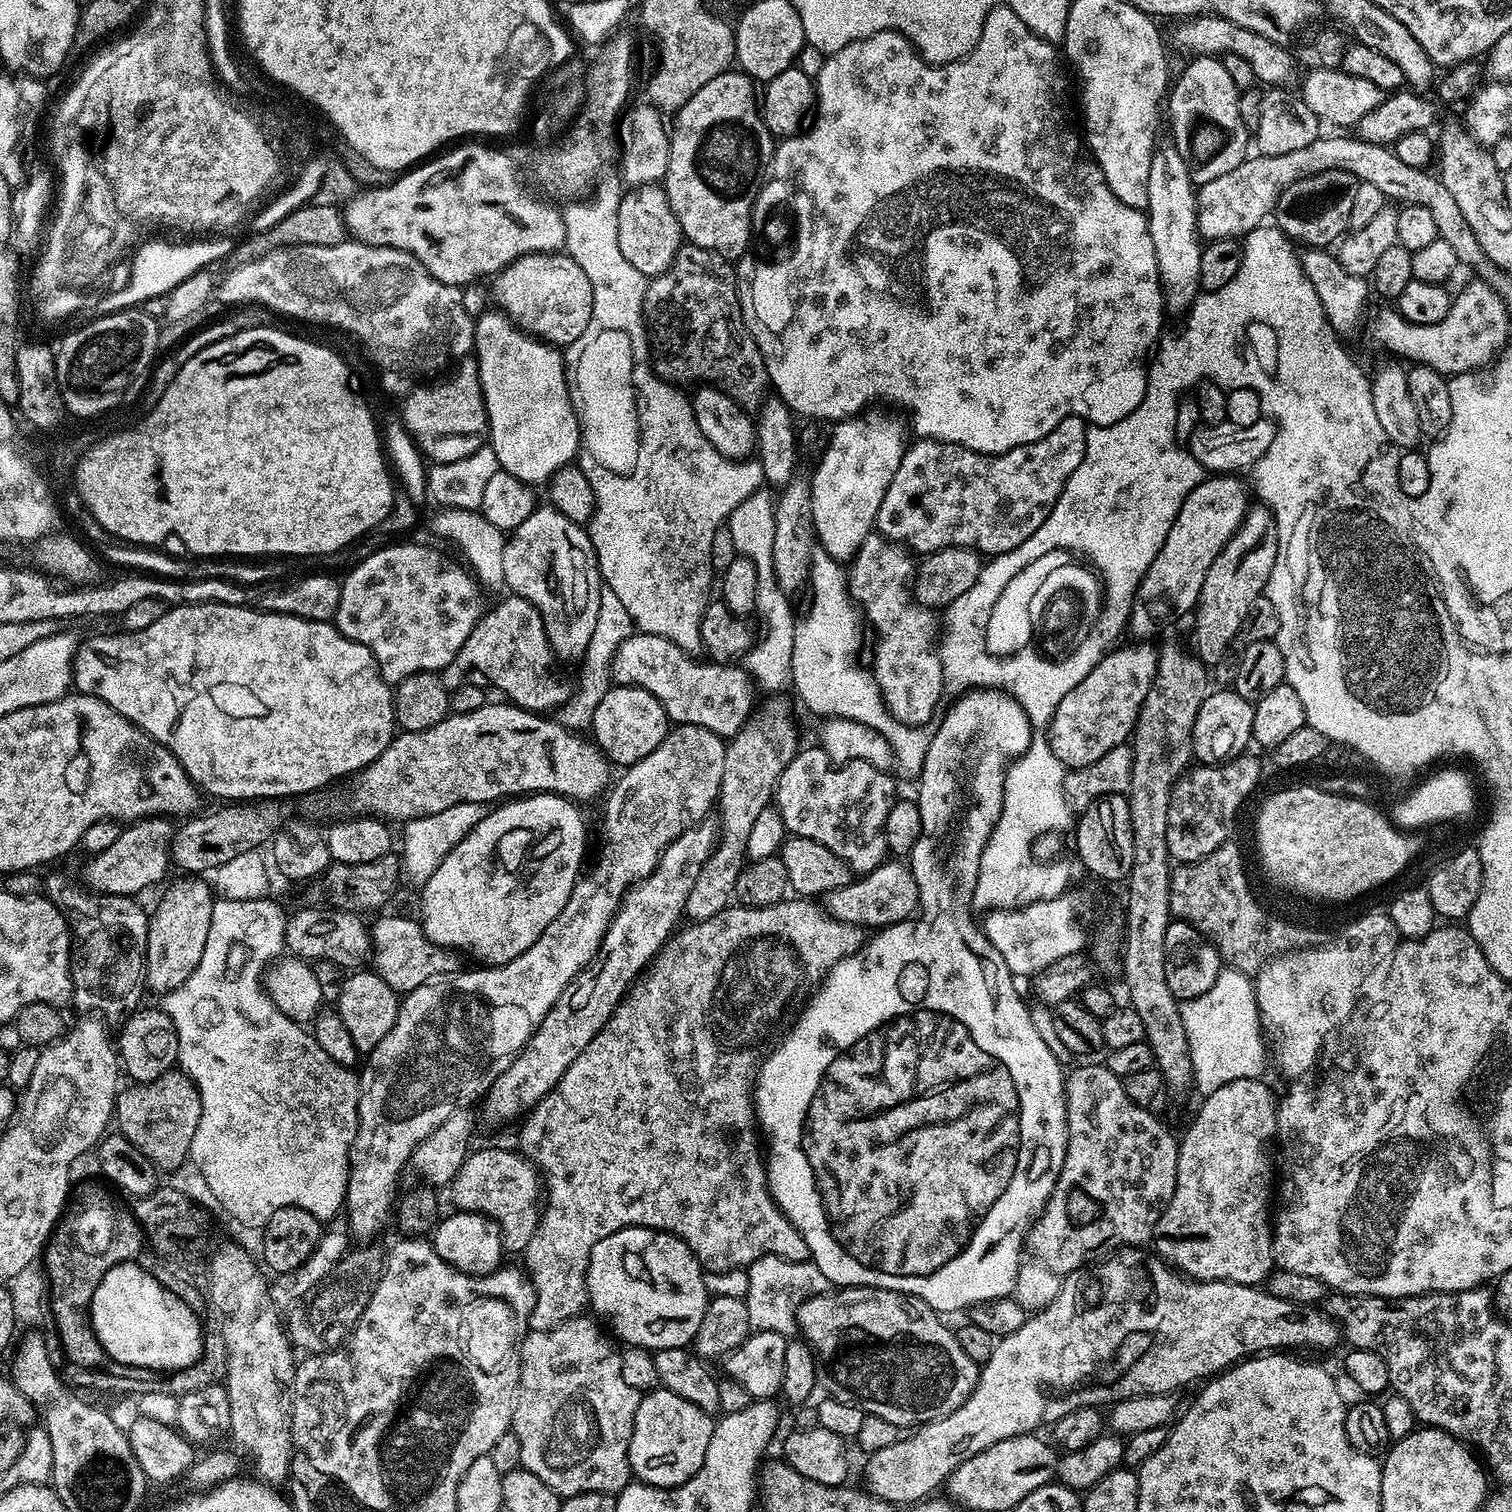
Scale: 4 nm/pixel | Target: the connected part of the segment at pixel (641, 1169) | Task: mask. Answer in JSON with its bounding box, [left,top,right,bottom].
[518,898,865,1332]

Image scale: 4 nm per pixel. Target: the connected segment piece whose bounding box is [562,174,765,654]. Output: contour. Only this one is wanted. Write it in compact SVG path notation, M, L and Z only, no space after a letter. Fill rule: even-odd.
M614 174L614 176L605 175L603 179L595 185L594 191L587 198L581 199L579 202L572 202L569 208L565 207L563 209L564 213L564 225L566 226L566 238L564 239L564 248L566 249L567 255L574 258L574 262L578 262L578 266L582 266L582 270L586 270L586 278L590 278L590 286L594 290L594 310L592 311L592 317L590 322L586 325L586 330L582 330L582 335L579 338L574 338L574 342L567 345L563 349L562 355L564 357L564 373L566 374L566 382L568 383L568 393L570 394L570 402L576 408L576 415L580 417L580 450L578 453L578 467L583 470L586 474L586 482L590 482L590 490L594 492L594 498L596 499L596 509L593 510L592 519L586 524L586 531L590 539L592 540L592 549L596 552L596 565L600 567L600 578L605 585L607 585L611 590L614 590L615 597L622 602L623 606L626 606L626 611L630 614L630 618L633 620L635 627L639 631L645 632L646 634L658 634L658 638L666 638L670 642L674 642L674 646L678 646L682 651L689 654L696 654L701 651L700 646L700 623L702 622L702 614L704 613L704 607L710 602L710 595L708 596L708 591L713 591L714 588L714 573L712 571L712 563L710 562L710 542L714 542L714 534L719 530L719 528L725 527L728 516L735 509L736 506L742 504L746 501L746 498L750 497L756 491L762 488L765 483L763 476L763 468L760 465L759 459L749 458L746 460L731 460L726 458L722 454L718 454L718 450L714 450L714 446L710 446L710 442L706 442L706 434L702 434L702 430L698 430L698 422L694 418L694 410L692 409L691 399L687 395L683 396L681 389L677 385L667 381L661 380L659 376L656 375L652 370L652 361L650 359L650 345L648 343L648 329L644 326L644 290L646 287L646 277L639 272L634 270L634 266L630 266L630 262L626 262L626 257L622 255L622 249L618 247L618 206L620 205L620 198L622 195L622 180L619 175ZM632 410L634 410L634 422L626 422L624 428L620 428L620 418L628 418L632 416ZM634 432L636 432L636 452L638 452L638 468L634 464Z

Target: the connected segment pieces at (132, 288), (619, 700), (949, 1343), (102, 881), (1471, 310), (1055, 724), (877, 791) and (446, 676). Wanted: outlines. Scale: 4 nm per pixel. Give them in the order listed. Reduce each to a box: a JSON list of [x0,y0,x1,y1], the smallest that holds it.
[[95,238,235,315],[590,684,670,766],[796,1286,981,1429],[84,816,173,897],[1367,278,1510,377],[1046,642,1158,769],[774,746,898,874],[439,594,574,714]]

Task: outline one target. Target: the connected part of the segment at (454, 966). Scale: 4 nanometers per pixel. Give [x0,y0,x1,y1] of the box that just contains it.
[370,916,461,994]

